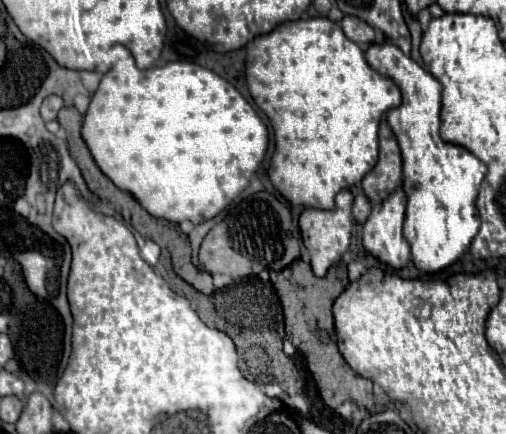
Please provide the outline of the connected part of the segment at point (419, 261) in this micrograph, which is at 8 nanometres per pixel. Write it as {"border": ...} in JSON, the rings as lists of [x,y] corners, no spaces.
{"border":[[[385,42],[381,48],[379,44],[371,44],[365,50],[365,58],[373,70],[391,78],[403,96],[401,106],[387,114],[387,122],[397,136],[403,156],[403,192],[407,196],[403,236],[411,246],[413,264],[421,272],[441,272],[469,250],[479,232],[481,218],[475,202],[487,166],[469,150],[441,140],[441,84],[437,78],[425,72],[391,42]]]}

